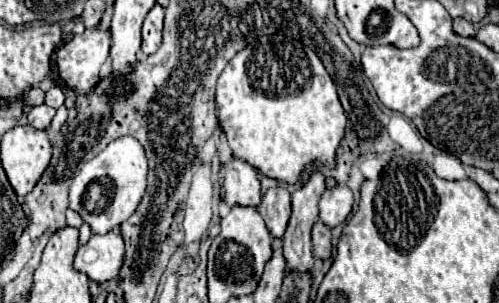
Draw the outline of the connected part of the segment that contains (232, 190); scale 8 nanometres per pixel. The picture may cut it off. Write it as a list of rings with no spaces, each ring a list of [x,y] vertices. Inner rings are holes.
[[[232,158],[224,164],[222,190],[228,206],[258,206],[262,198],[256,168],[240,158]]]

